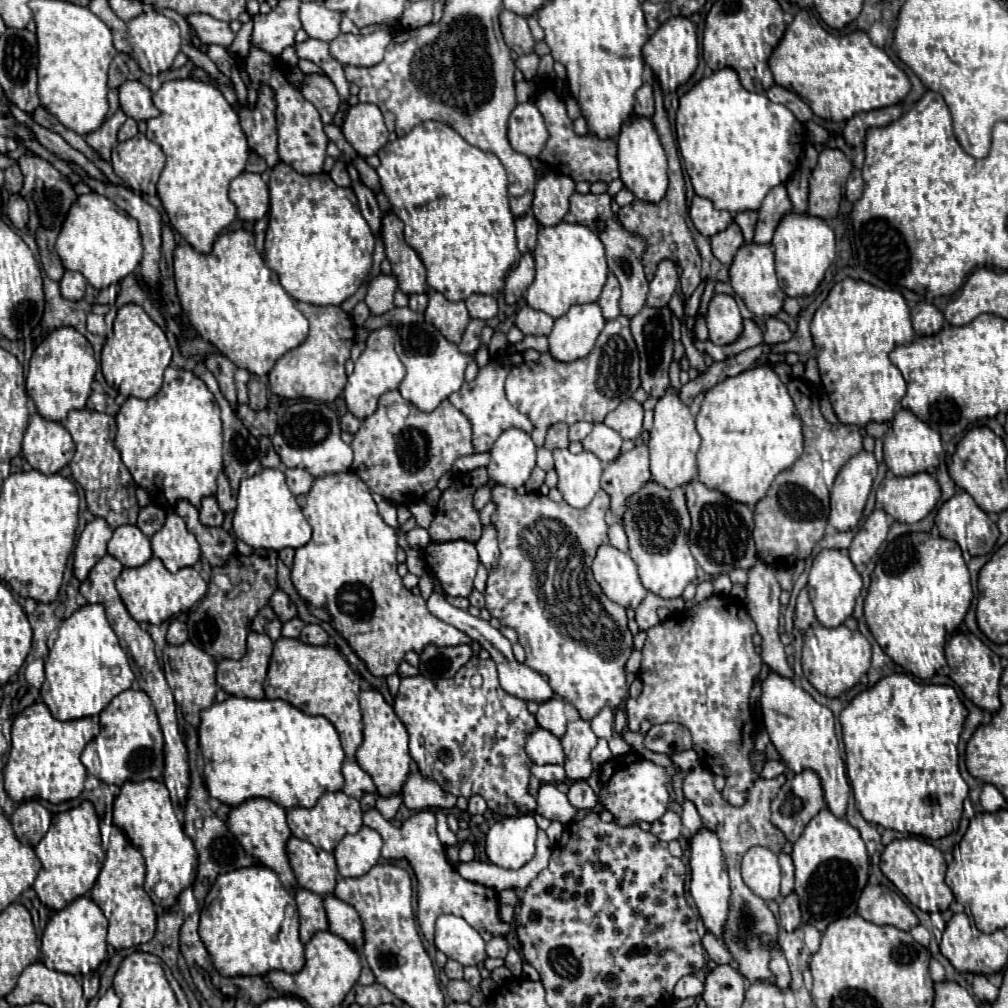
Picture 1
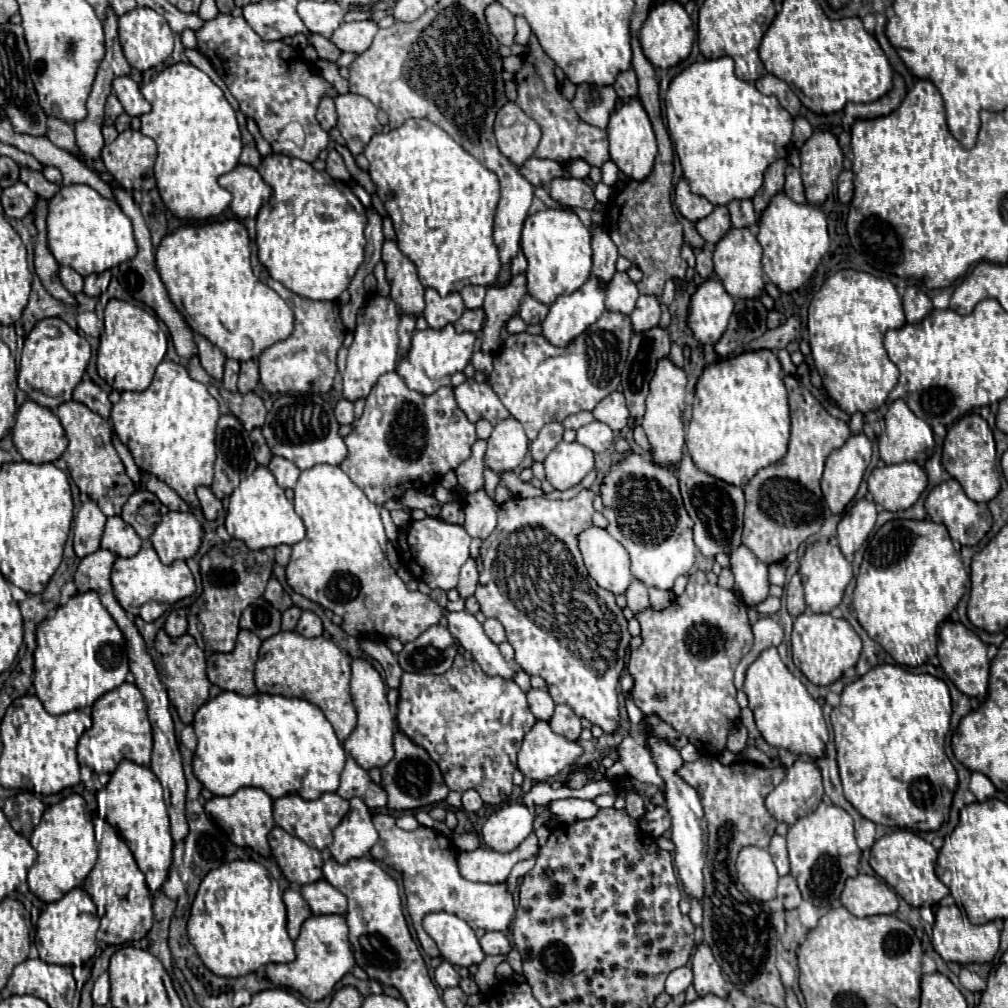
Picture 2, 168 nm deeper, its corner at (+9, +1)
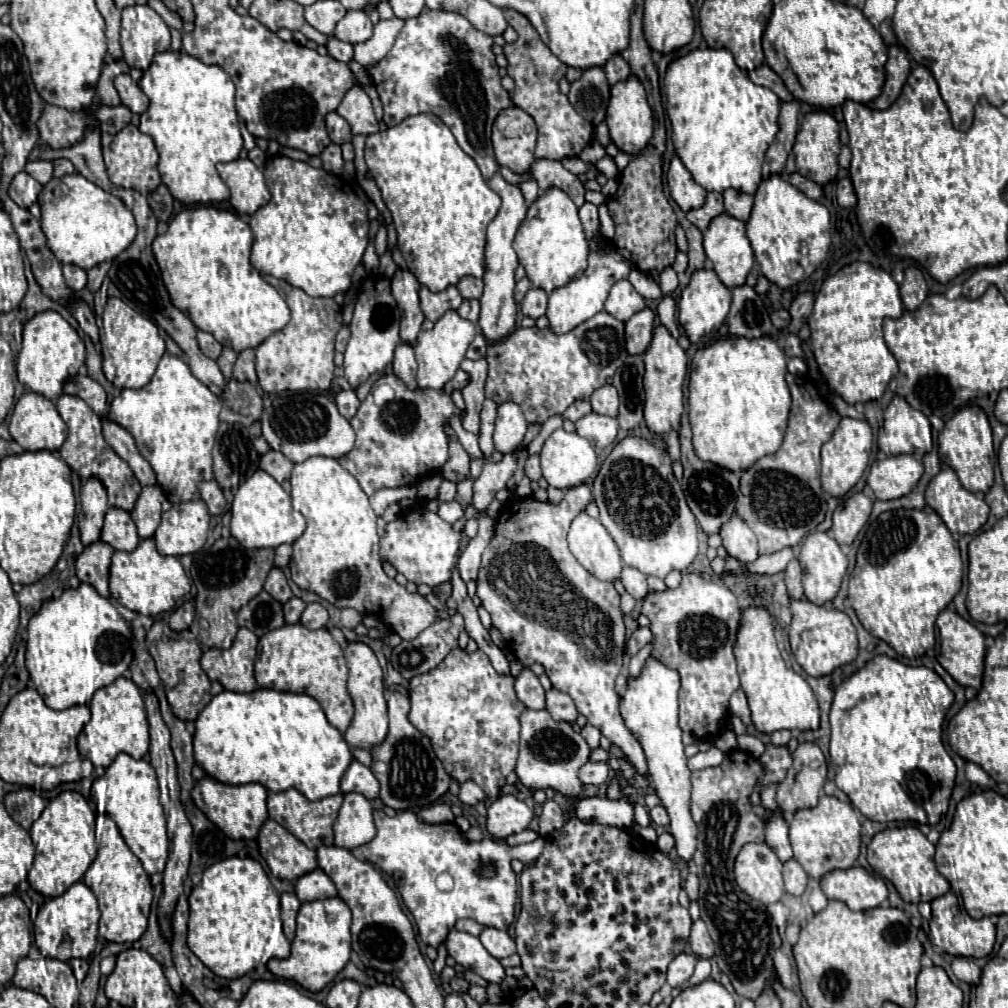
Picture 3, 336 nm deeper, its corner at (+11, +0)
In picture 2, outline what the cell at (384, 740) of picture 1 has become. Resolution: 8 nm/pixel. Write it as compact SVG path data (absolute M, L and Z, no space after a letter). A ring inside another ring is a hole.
M364 658L352 660L352 700L358 712L358 724L354 732L344 740L344 750L364 768L370 770L374 766L382 768L394 758L392 738L394 738L394 714L386 700L386 686L378 674L378 670Z

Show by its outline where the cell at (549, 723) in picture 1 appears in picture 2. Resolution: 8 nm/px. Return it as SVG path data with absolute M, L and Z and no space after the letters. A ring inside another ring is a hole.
M530 688L526 692L526 696L528 696L530 710L532 710L532 714L538 720L550 720L552 718L552 714L554 714L554 700L552 700L552 696L546 690Z

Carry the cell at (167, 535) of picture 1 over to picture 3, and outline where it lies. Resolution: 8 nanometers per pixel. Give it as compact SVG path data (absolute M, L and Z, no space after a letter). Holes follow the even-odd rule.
M186 501L162 513L162 523L154 533L160 555L188 555L204 547L210 529L210 515L206 503Z

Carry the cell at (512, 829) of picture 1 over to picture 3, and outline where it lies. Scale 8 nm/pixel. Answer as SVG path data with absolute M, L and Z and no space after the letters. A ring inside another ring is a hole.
M500 795L488 807L486 829L494 839L506 839L514 833L528 829L532 817L534 817L534 813L524 801L512 797L512 795Z

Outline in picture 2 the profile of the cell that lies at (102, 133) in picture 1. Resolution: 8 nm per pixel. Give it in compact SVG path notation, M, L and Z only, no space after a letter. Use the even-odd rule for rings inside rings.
M110 94L108 100L106 100L106 122L112 124L116 120L116 116L120 116L124 112L120 100L116 98L116 94Z

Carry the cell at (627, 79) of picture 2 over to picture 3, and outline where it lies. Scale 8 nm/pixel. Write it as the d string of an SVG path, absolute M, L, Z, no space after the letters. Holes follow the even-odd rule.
M616 55L614 59L610 59L610 63L606 63L604 73L608 77L608 83L616 85L616 83L626 81L630 77L630 65L620 55Z

